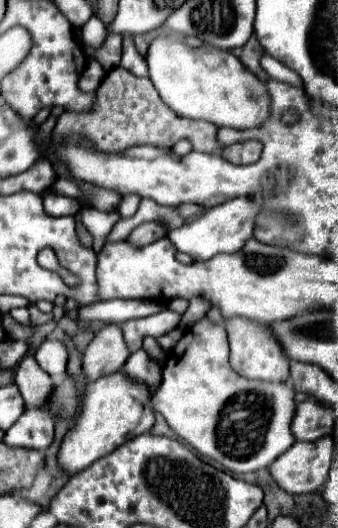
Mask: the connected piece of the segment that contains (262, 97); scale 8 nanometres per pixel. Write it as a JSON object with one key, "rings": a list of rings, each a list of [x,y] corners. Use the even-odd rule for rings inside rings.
{"rings":[[[172,36],[156,38],[146,54],[150,80],[160,98],[178,116],[206,120],[218,128],[260,128],[272,116],[272,96],[266,84],[252,74],[232,52],[218,48],[190,48]]]}

